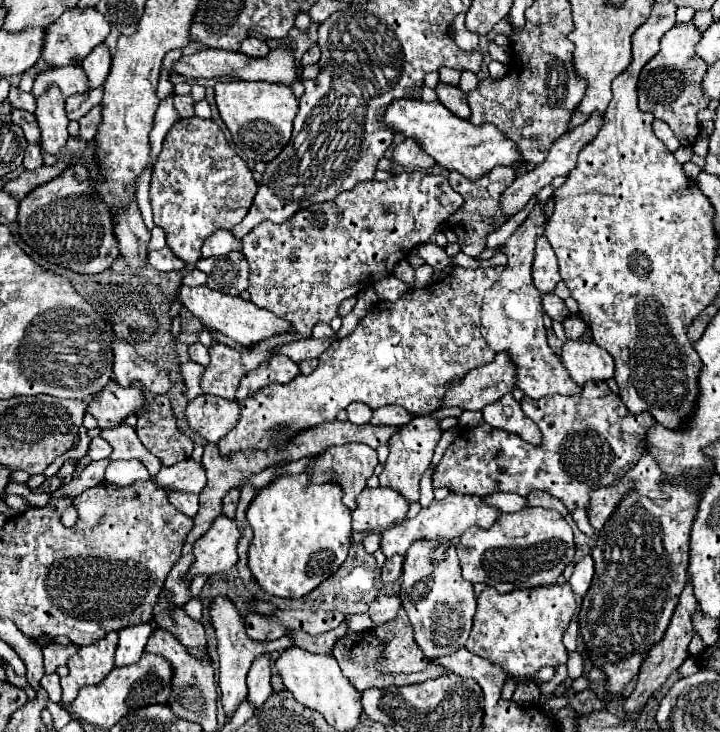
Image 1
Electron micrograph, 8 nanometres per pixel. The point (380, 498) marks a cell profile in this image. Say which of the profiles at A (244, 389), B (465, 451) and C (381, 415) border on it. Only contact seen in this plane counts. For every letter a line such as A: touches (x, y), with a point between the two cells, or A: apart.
A: apart
B: apart
C: apart

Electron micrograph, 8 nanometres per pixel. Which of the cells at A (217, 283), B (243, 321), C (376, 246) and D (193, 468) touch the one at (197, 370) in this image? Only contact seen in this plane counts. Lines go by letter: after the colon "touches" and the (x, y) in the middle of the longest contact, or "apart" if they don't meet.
A: apart
B: apart
C: touches (201, 379)
D: apart

